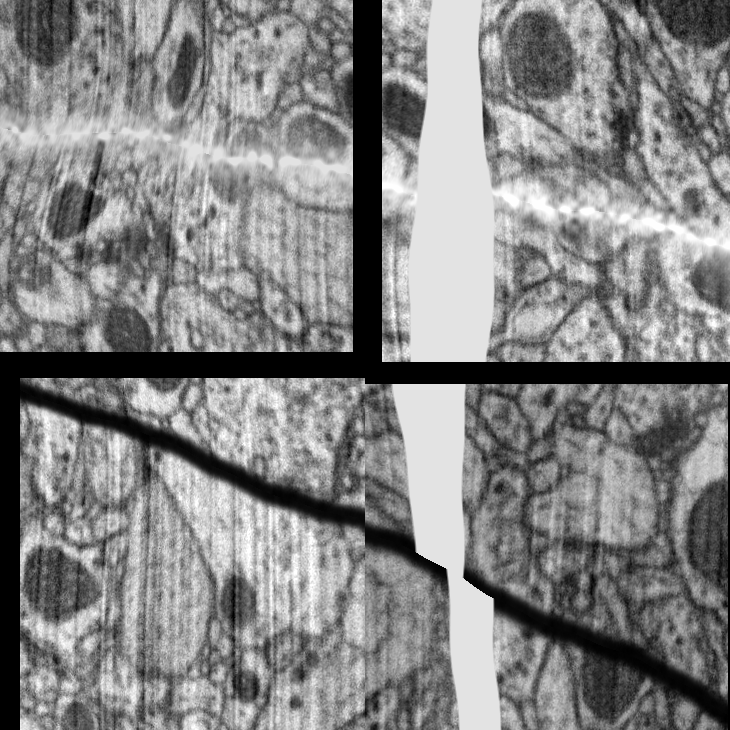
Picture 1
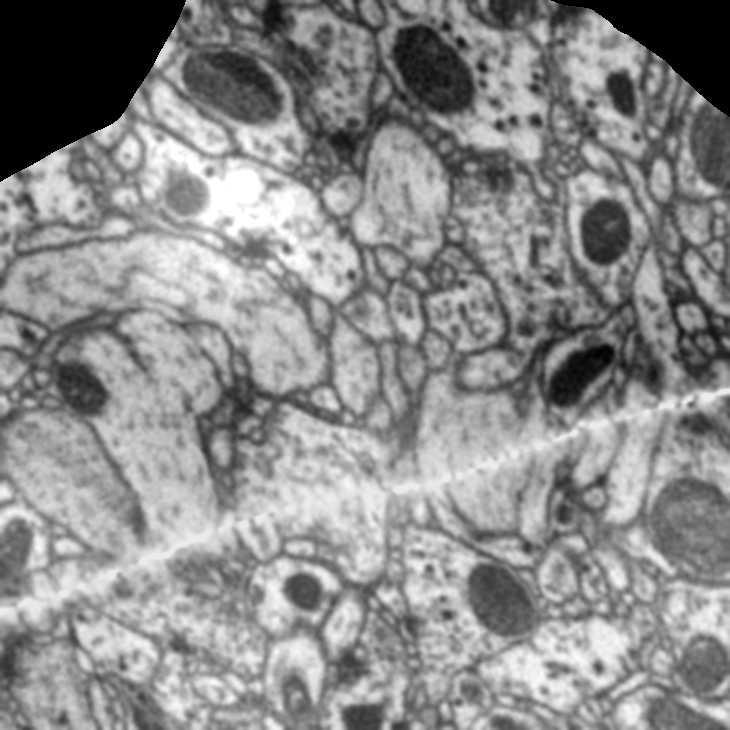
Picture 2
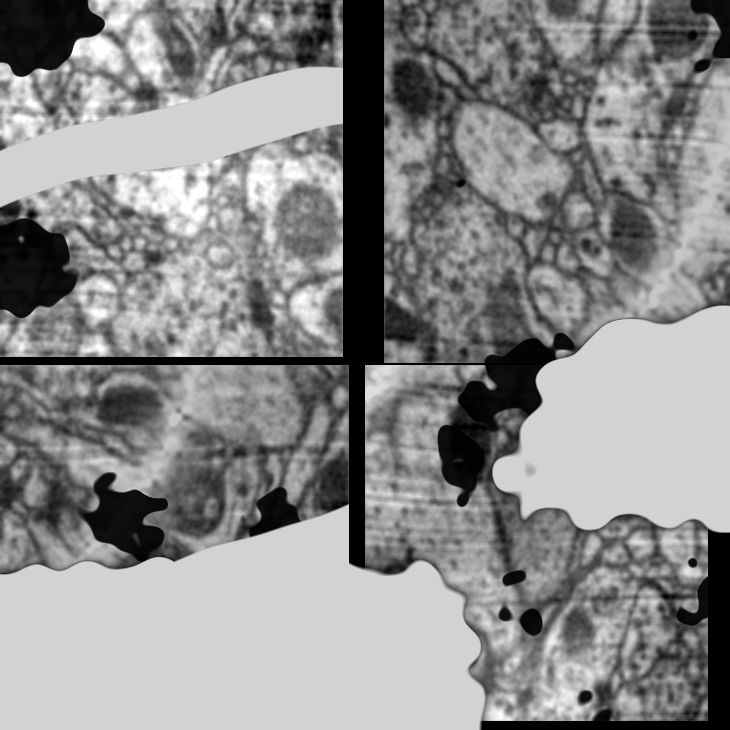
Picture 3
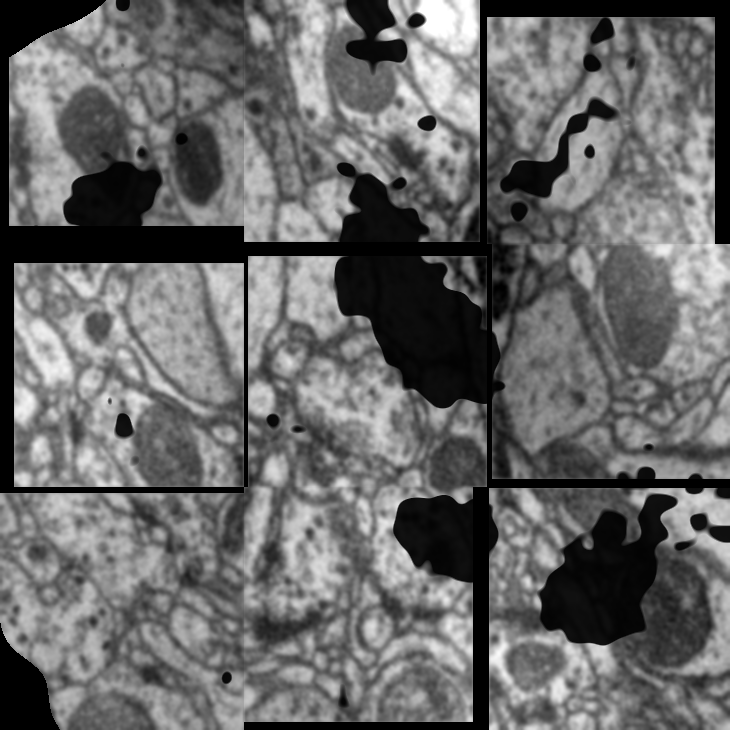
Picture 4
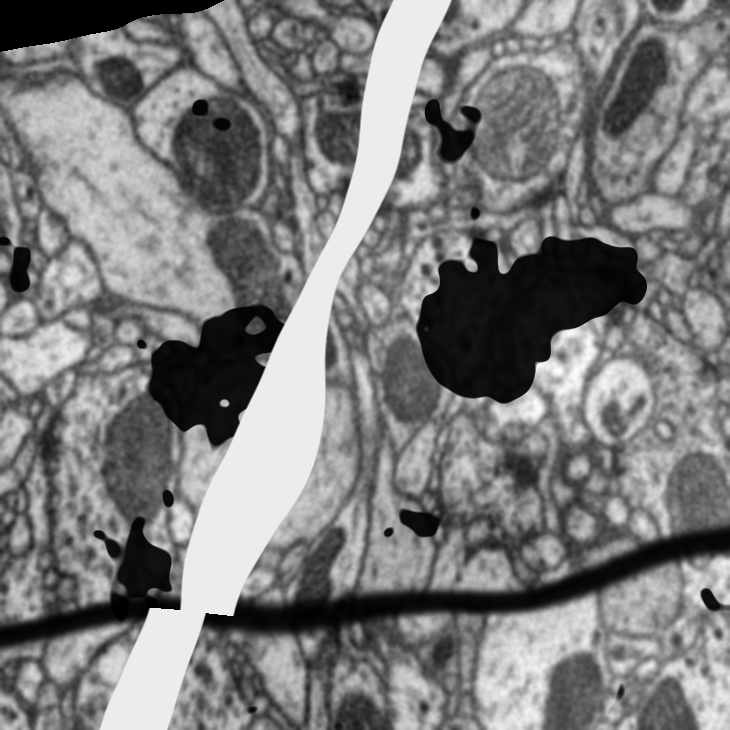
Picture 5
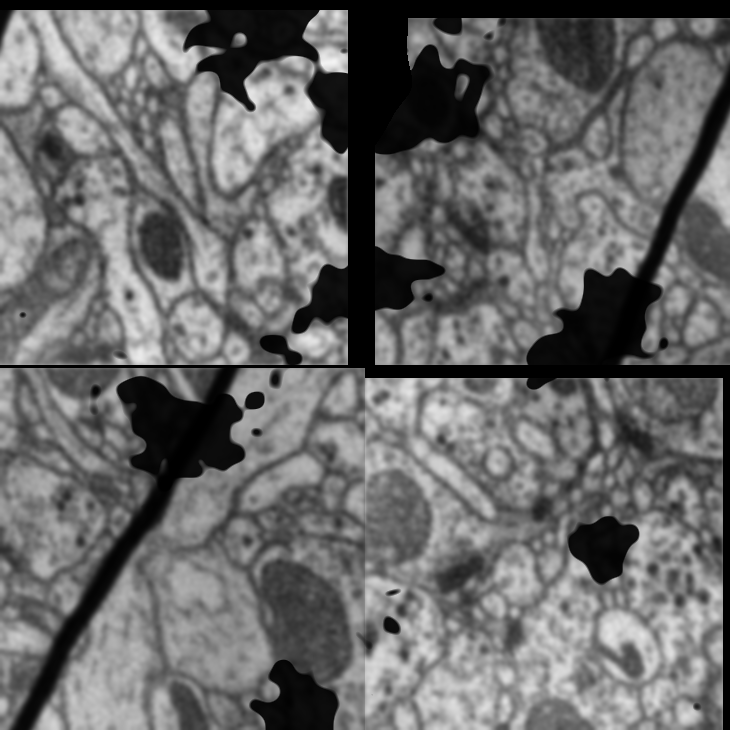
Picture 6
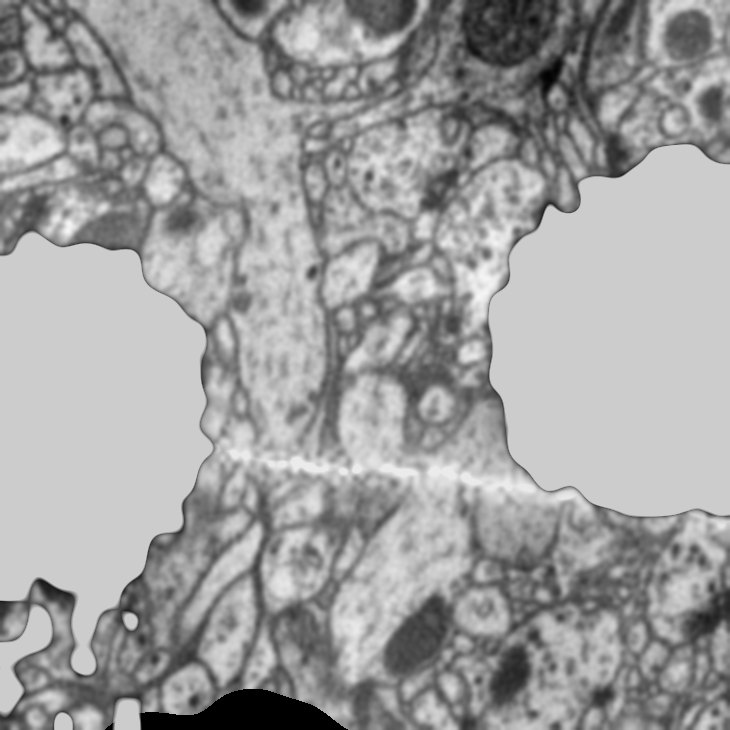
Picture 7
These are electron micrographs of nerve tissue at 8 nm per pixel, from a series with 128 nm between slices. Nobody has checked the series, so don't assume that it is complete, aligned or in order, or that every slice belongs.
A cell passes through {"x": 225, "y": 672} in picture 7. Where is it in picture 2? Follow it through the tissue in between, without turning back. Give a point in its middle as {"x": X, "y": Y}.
{"x": 260, "y": 210}

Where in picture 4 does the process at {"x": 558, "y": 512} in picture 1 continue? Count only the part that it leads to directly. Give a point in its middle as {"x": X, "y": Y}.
{"x": 578, "y": 152}

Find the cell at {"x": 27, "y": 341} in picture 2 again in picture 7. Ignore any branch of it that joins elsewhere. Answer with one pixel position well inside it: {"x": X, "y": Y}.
{"x": 428, "y": 709}

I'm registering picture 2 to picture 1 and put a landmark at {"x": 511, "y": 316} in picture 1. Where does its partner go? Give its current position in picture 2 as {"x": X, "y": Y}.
{"x": 458, "y": 400}

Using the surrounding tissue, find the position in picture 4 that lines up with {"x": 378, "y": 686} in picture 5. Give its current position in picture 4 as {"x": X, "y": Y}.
{"x": 362, "y": 117}

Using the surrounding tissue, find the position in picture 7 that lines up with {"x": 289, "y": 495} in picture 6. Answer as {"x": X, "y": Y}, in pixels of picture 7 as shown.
{"x": 131, "y": 137}

